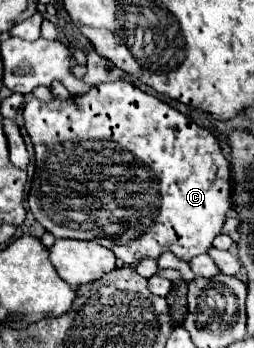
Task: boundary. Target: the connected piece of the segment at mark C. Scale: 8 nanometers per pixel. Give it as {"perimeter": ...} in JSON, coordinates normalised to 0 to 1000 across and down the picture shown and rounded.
{"perimeter":[[[457,230],[457,236],[409,236],[370,247],[346,270],[276,282],[276,287],[205,287],[165,293],[150,282],[126,282],[94,305],[94,362],[102,379],[134,414],[142,431],[142,500],[126,517],[126,546],[110,569],[110,592],[134,615],[134,626],[220,684],[299,684],[299,690],[370,690],[417,713],[433,713],[457,741],[472,741],[488,759],[543,759],[567,741],[622,741],[638,724],[677,718],[701,741],[740,747],[772,730],[803,730],[827,707],[843,678],[874,661],[890,603],[906,603],[906,500],[890,477],[890,448],[874,443],[858,402],[811,374],[787,368],[772,351],[756,351],[717,322],[685,316],[677,305],[630,293],[622,282],[559,264],[504,230]]]}

